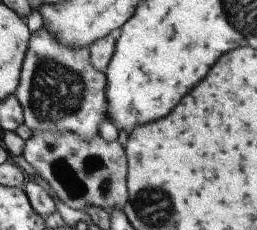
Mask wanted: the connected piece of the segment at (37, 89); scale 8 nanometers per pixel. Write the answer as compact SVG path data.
M44 23L30 40L16 95L24 108L25 124L31 131L74 132L89 140L99 134L99 124L103 120L108 120L107 86L107 73L95 68L92 63L91 48L75 49L74 46L69 47L61 43Z

